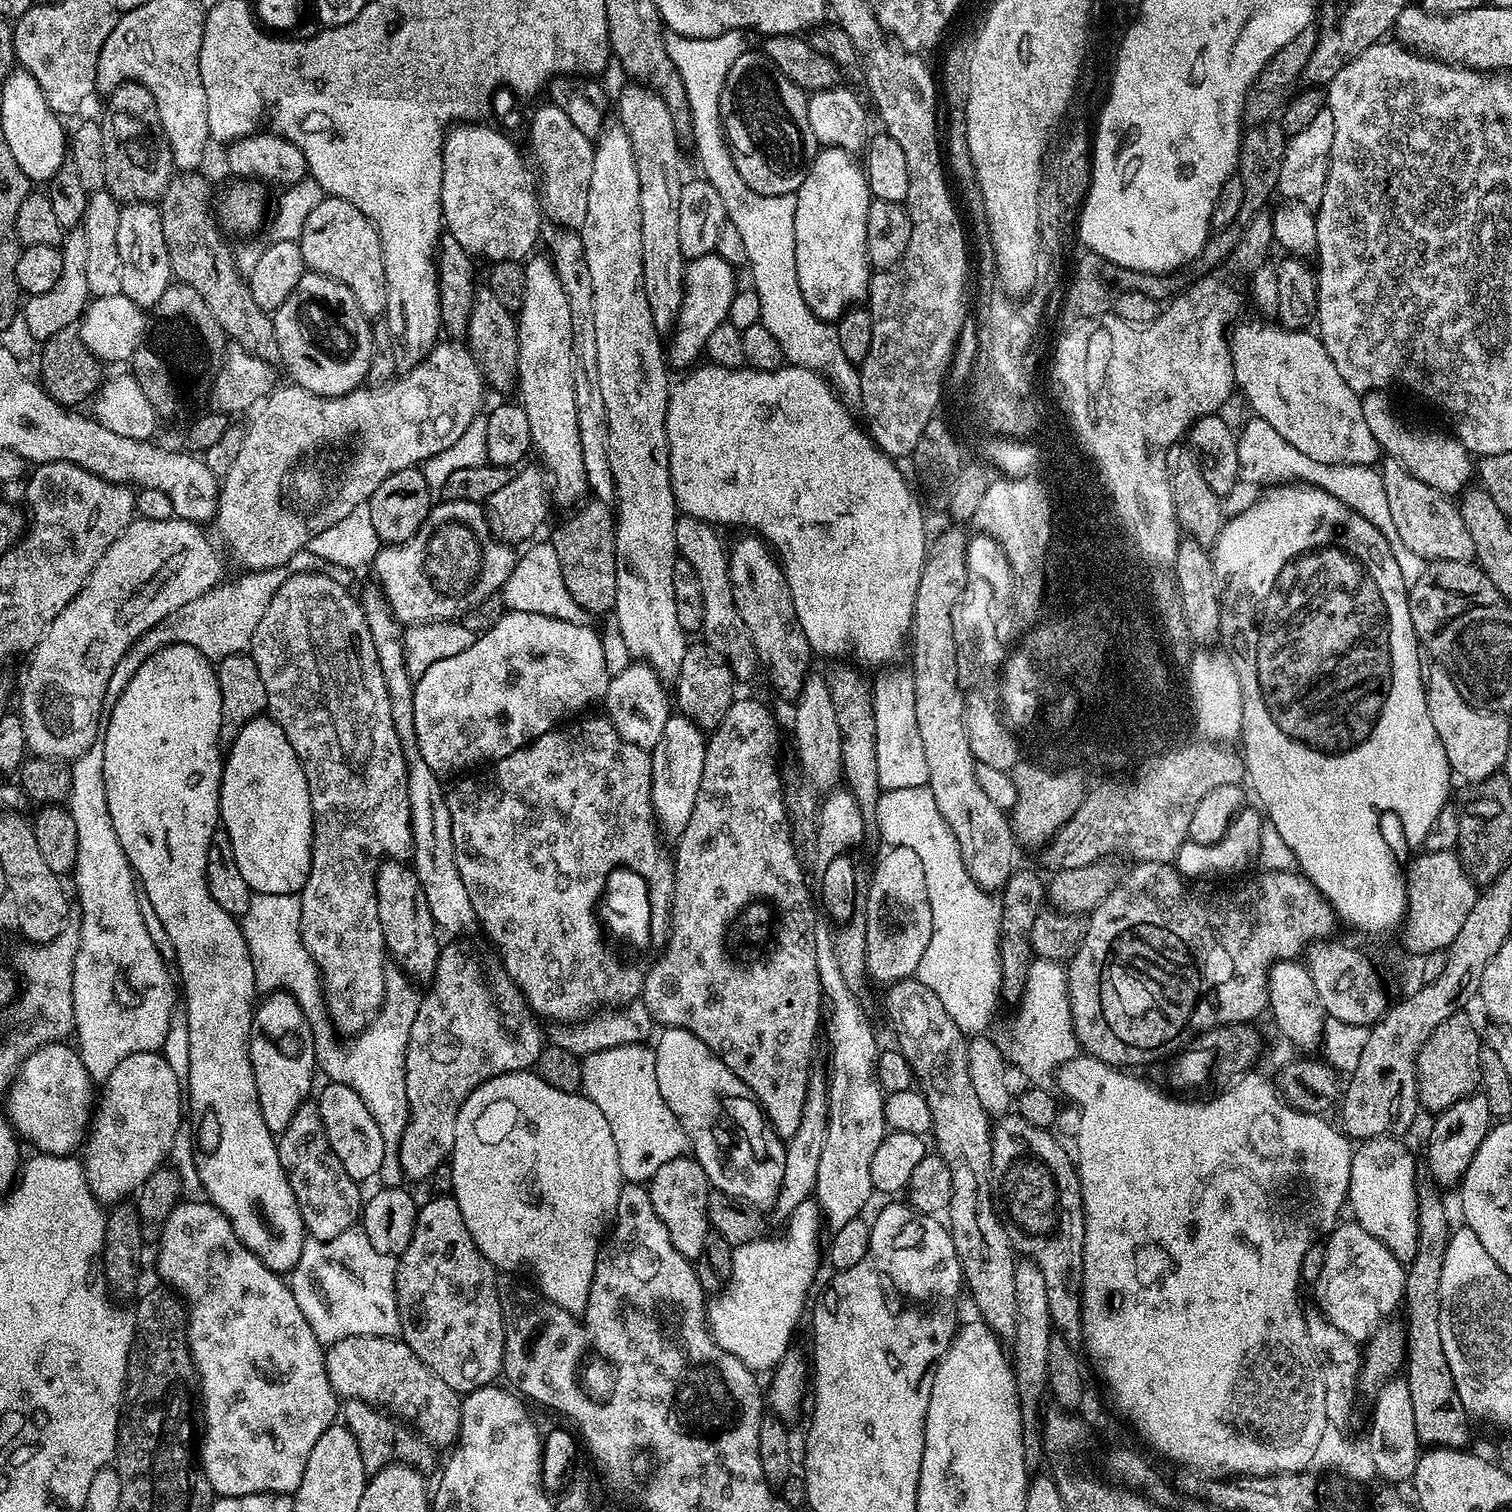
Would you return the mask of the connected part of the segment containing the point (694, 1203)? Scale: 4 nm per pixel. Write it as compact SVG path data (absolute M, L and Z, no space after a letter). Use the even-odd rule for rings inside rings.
M685 1154L658 1166L658 1174L646 1184L650 1194L650 1202L654 1206L654 1214L666 1226L666 1234L670 1234L670 1242L674 1242L674 1250L687 1260L696 1261L702 1252L710 1225L708 1223L708 1194L710 1185L708 1176L702 1166L691 1155Z

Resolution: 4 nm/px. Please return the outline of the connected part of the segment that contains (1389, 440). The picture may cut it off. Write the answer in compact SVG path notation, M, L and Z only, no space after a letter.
M1373 390L1363 393L1361 408L1365 415L1366 425L1381 449L1387 455L1393 456L1414 478L1426 482L1426 486L1434 486L1434 490L1445 494L1459 494L1469 487L1474 476L1474 457L1460 445L1459 440L1453 438L1447 431L1444 432L1419 432L1408 424L1403 424L1396 417L1392 404L1387 400L1385 393Z

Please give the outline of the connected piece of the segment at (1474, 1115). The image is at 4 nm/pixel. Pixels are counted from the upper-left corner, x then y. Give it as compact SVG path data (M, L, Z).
M1469 1094L1456 1100L1450 1107L1435 1113L1432 1129L1428 1132L1428 1172L1437 1185L1459 1185L1476 1156L1478 1146L1489 1139L1488 1123L1494 1120L1487 1100L1481 1094Z

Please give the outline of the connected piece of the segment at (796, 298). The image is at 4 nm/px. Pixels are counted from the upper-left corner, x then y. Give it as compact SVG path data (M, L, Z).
M731 28L710 38L690 38L669 31L664 37L666 50L686 86L690 106L692 131L690 139L696 143L696 160L700 163L703 179L718 190L724 203L726 220L734 224L741 235L747 256L747 267L752 267L751 287L756 289L760 303L760 323L778 338L780 355L791 367L809 368L818 372L836 390L836 395L849 406L860 403L860 370L846 358L836 337L835 323L820 320L802 298L798 287L798 270L794 258L795 195L763 196L750 188L734 166L732 149L724 137L724 123L720 120L720 99L730 66L746 50L745 33Z

